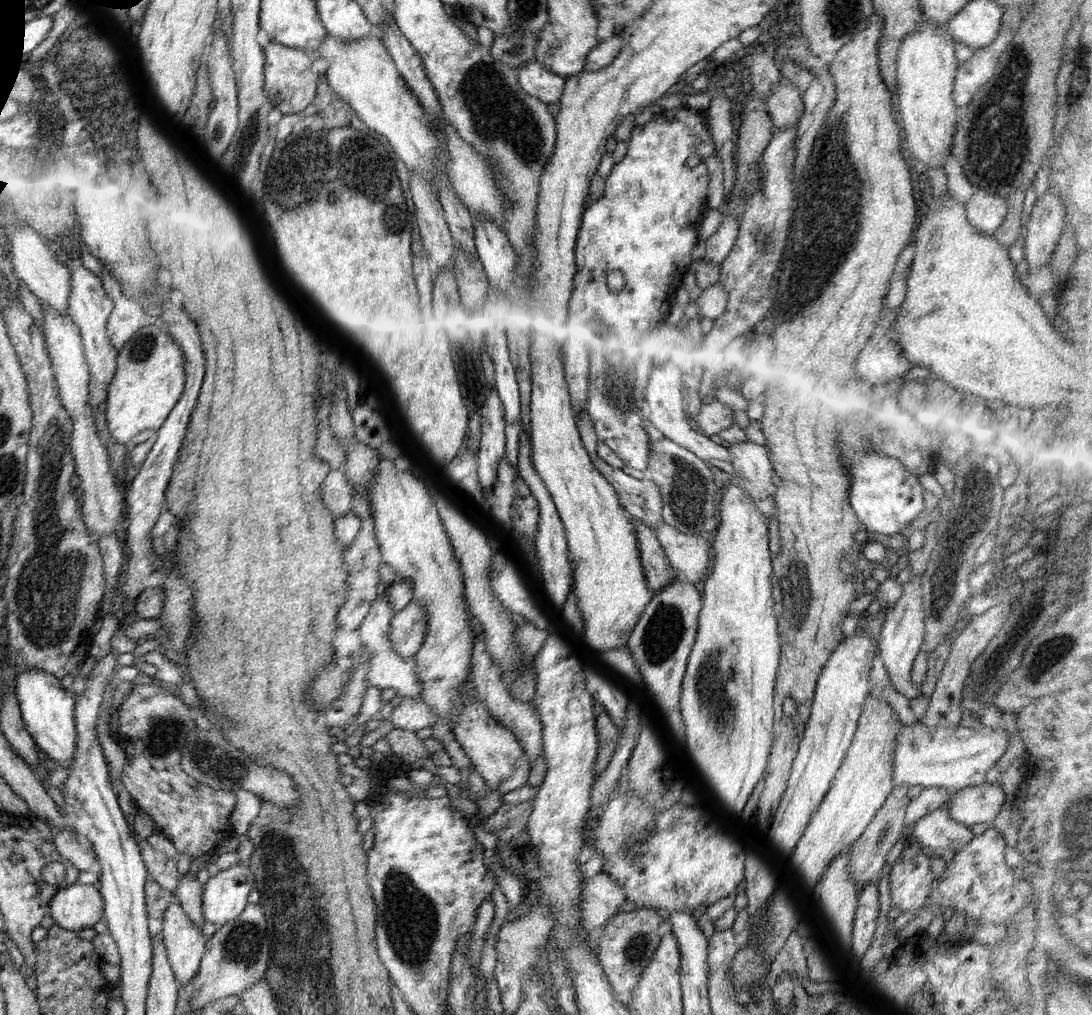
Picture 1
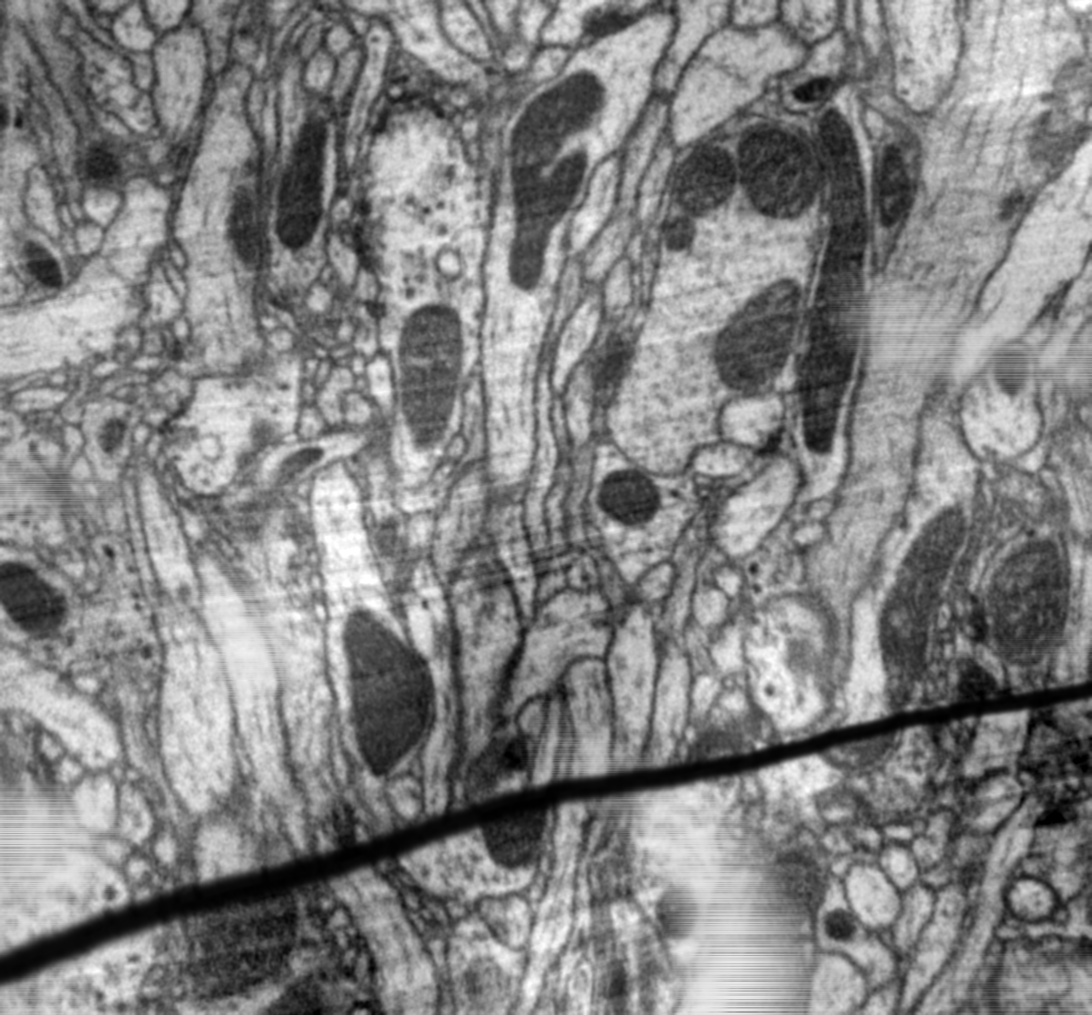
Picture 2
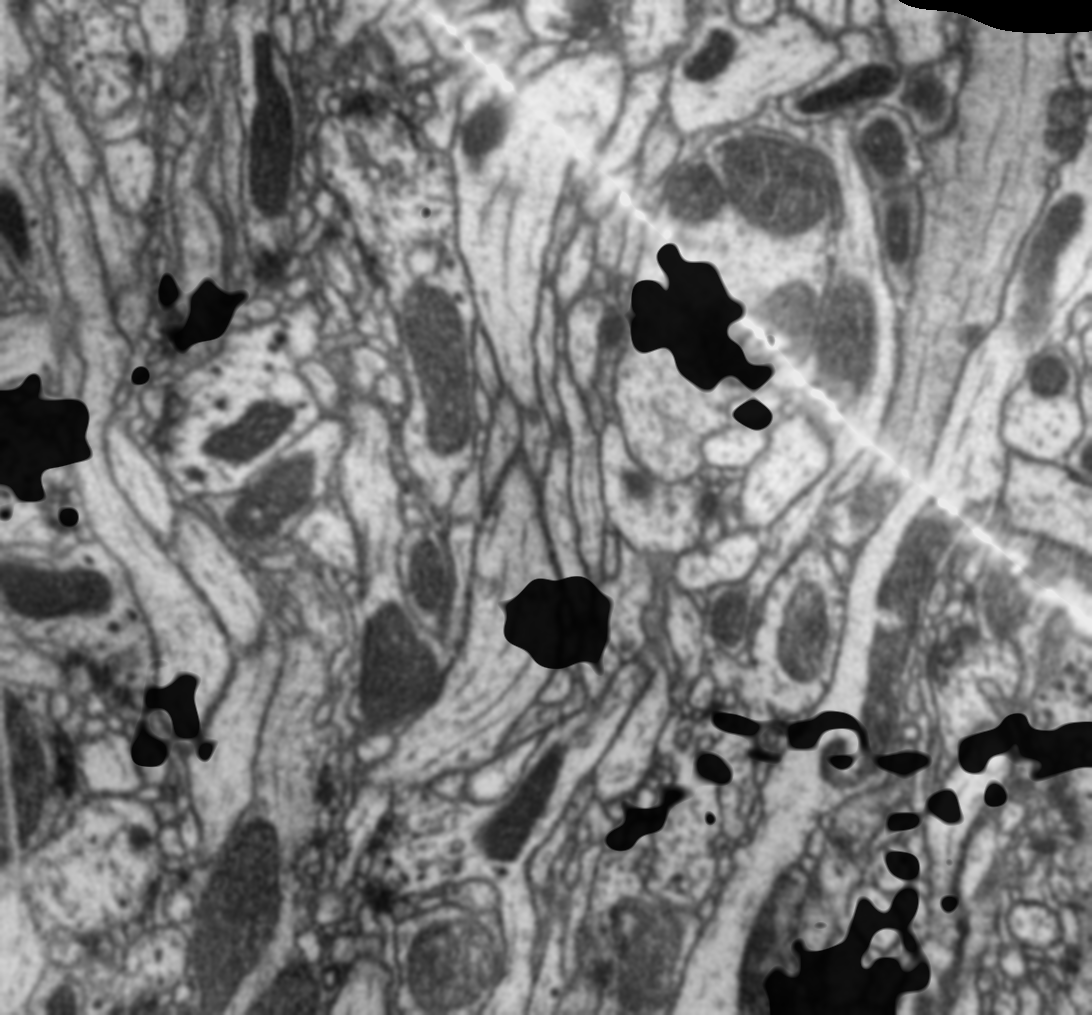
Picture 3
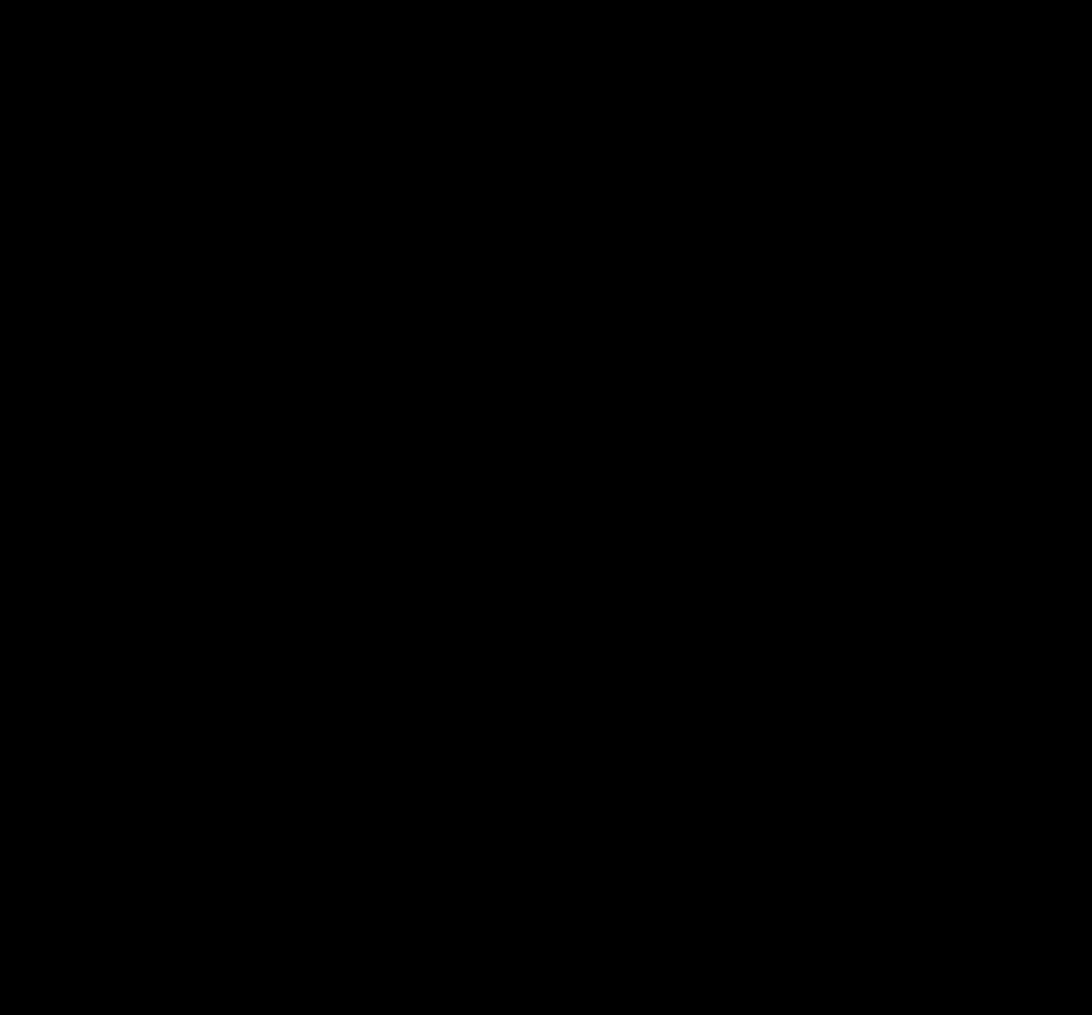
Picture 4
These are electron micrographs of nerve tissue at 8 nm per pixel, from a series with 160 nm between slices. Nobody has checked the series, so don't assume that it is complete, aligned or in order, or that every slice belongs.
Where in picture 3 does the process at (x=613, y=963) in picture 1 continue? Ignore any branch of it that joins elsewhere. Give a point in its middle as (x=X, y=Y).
(x=472, y=895)

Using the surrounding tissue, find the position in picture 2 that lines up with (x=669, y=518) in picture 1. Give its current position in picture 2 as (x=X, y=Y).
(x=411, y=525)

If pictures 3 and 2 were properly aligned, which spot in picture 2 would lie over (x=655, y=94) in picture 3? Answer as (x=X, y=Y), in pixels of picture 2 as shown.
(x=674, y=79)

